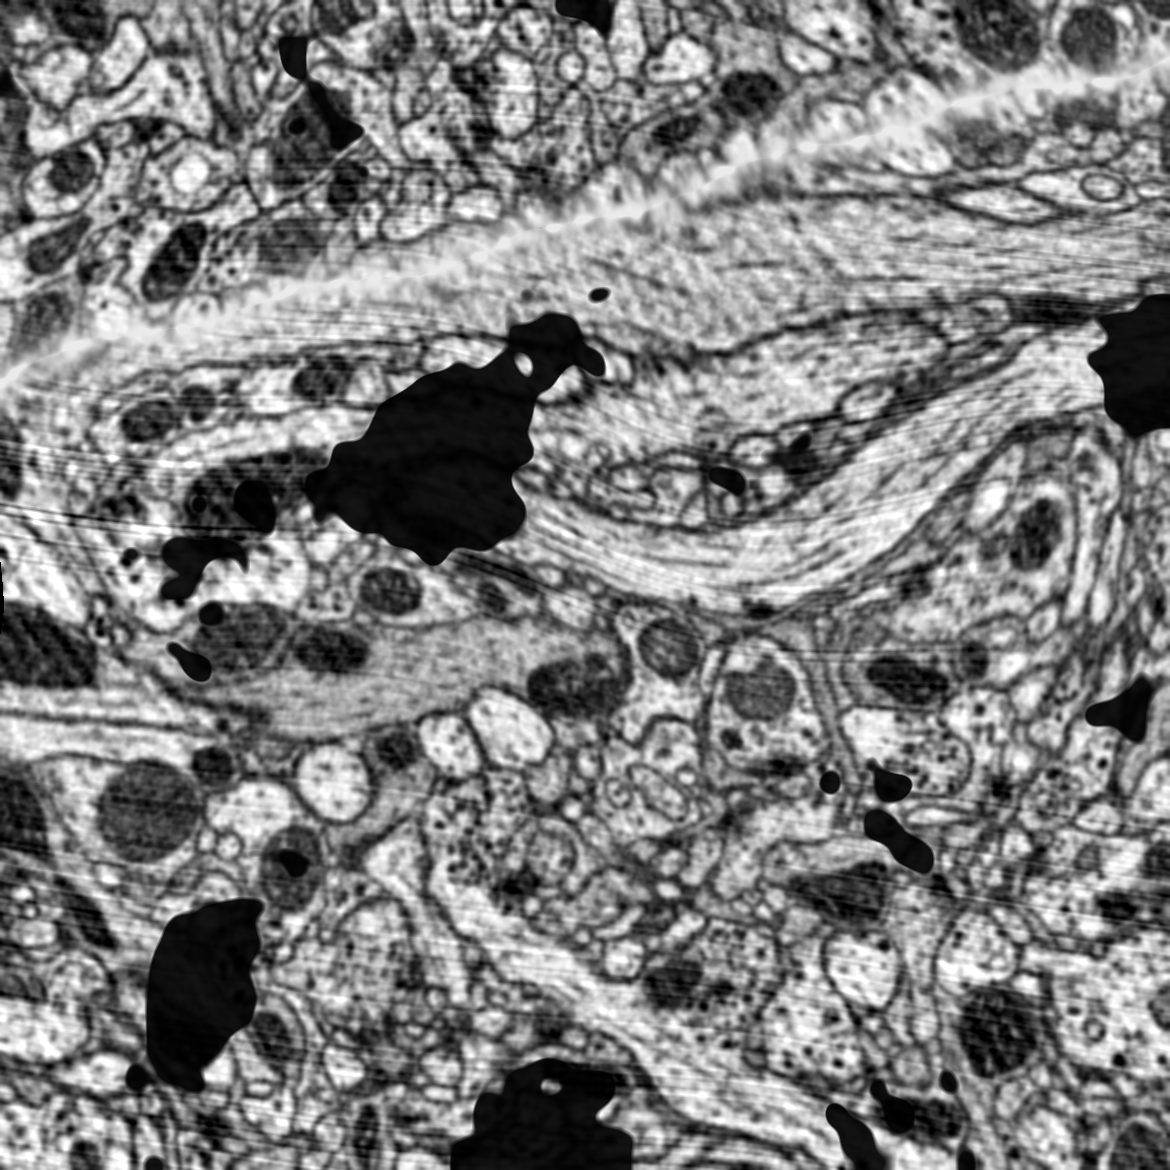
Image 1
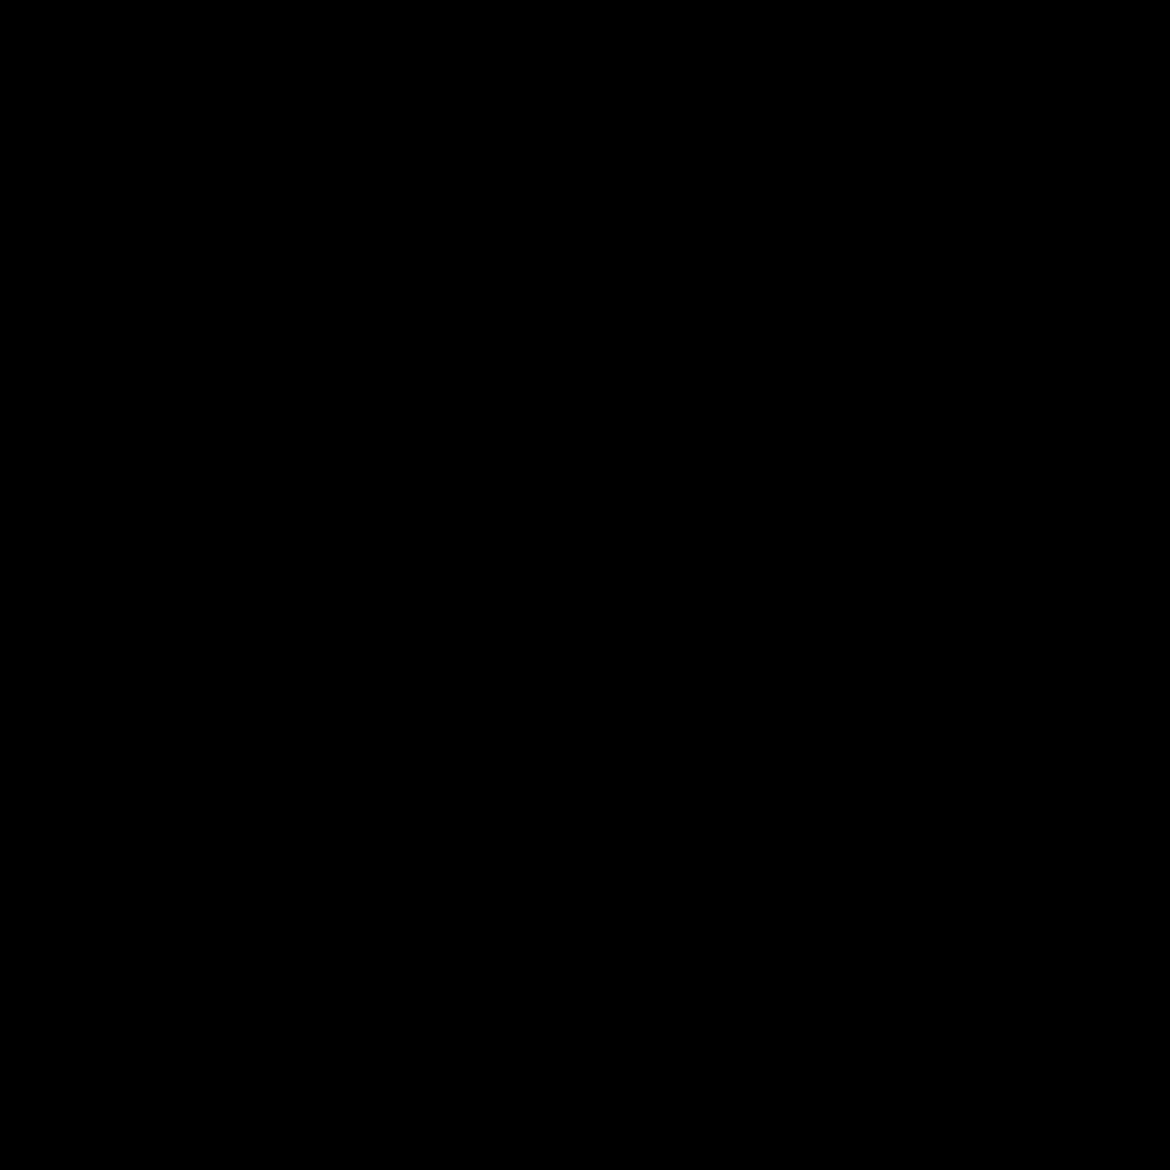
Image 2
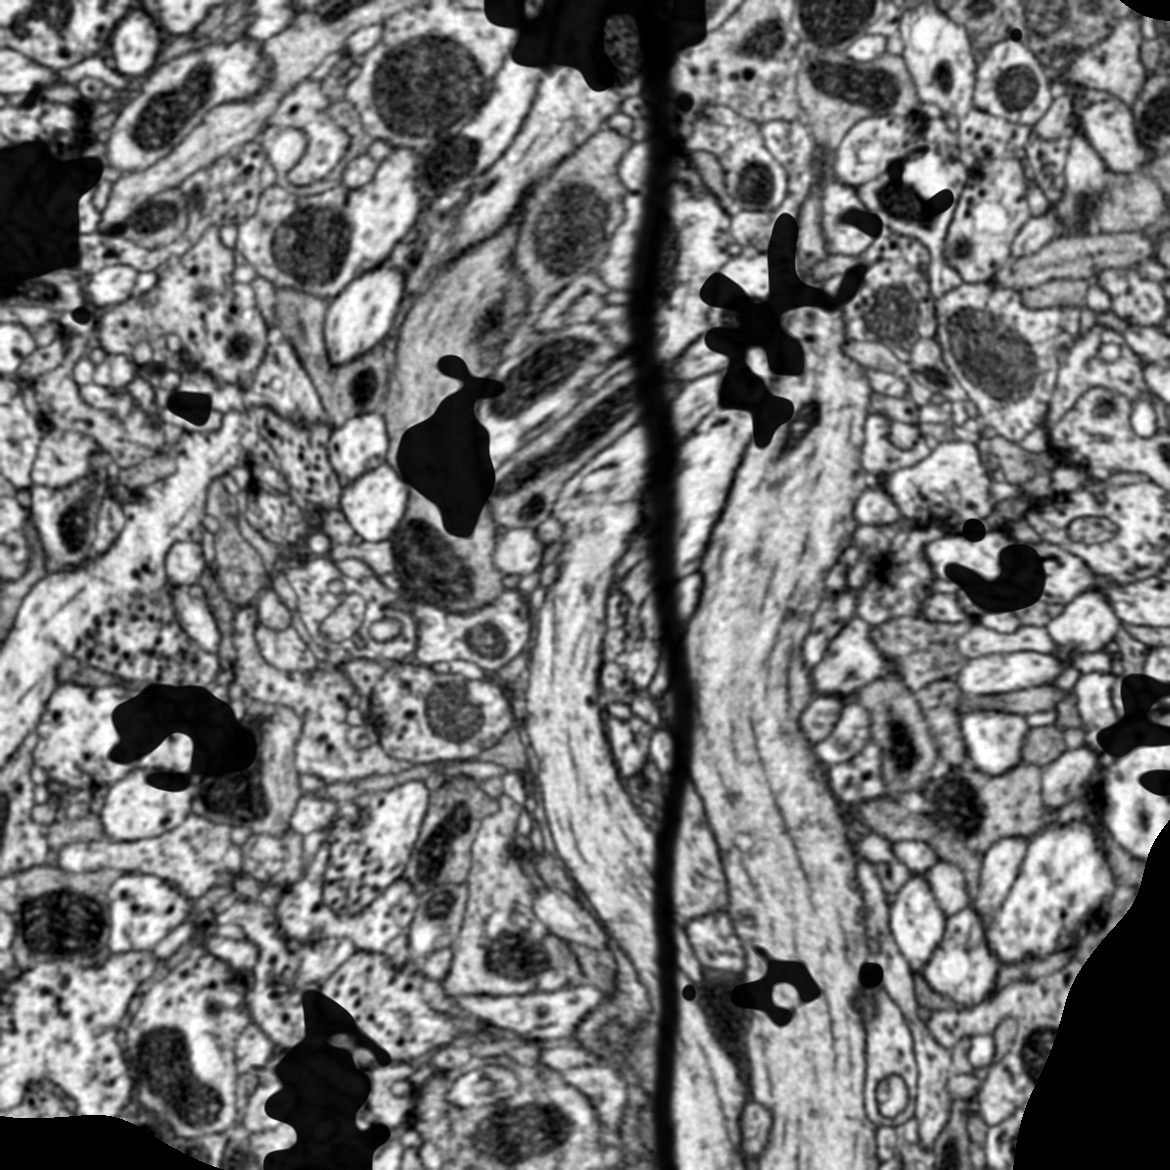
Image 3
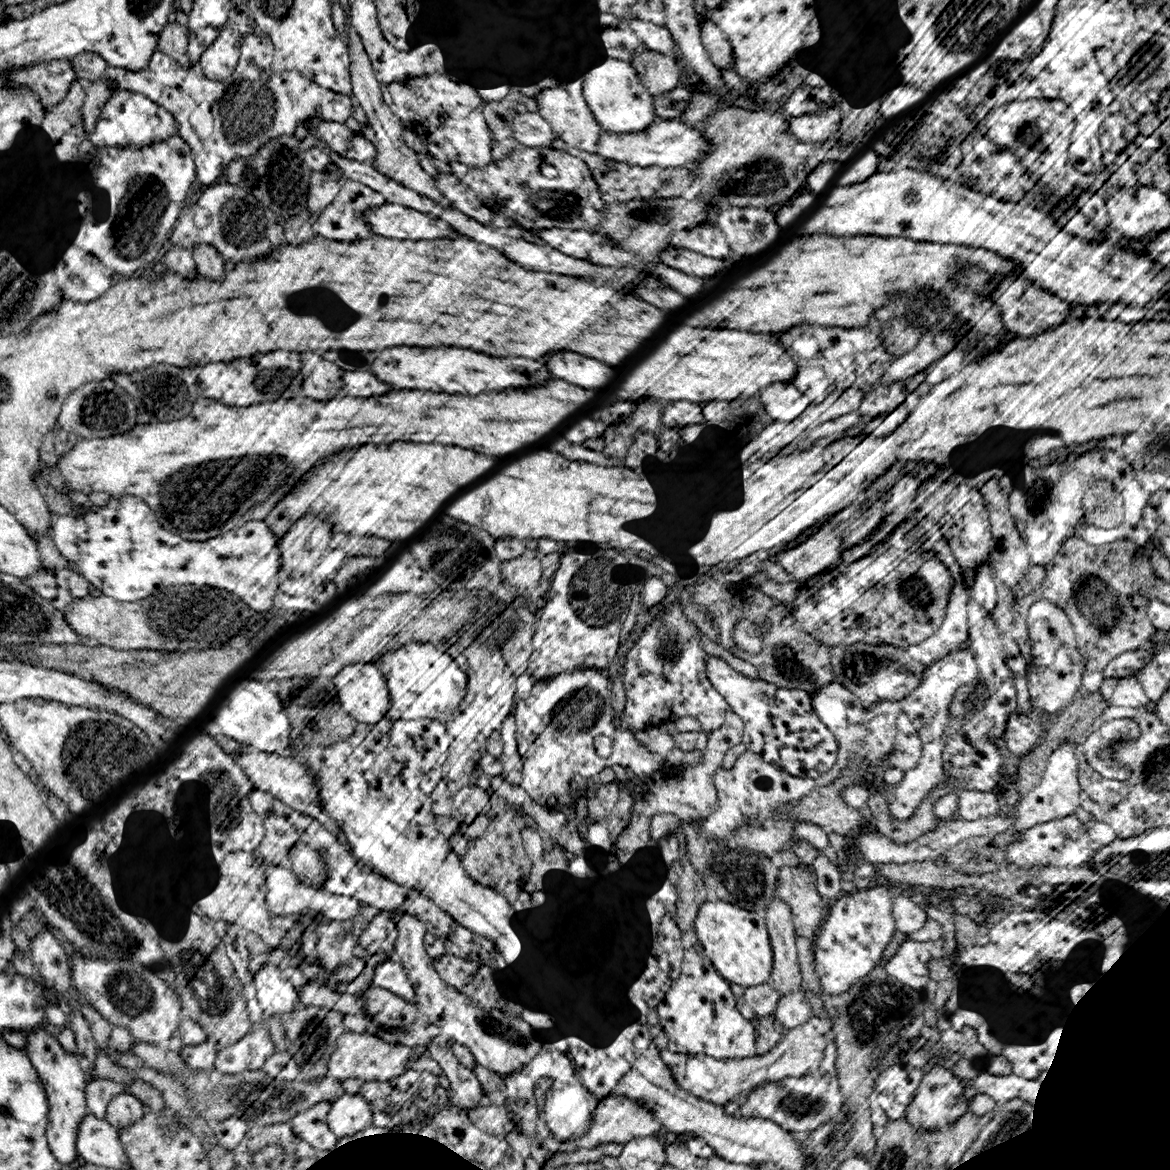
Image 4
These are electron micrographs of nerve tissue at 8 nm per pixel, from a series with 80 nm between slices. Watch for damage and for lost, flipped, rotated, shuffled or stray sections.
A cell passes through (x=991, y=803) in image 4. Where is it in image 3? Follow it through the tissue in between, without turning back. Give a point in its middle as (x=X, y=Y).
(x=253, y=1050)

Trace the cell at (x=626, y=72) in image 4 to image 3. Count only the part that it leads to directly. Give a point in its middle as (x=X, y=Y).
(x=997, y=673)

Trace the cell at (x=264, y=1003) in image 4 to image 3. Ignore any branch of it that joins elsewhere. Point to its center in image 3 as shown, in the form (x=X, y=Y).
(x=111, y=286)

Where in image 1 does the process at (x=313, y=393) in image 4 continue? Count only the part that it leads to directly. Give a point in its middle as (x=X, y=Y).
(x=366, y=387)

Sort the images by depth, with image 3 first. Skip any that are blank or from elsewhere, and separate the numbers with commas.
3, 1, 4

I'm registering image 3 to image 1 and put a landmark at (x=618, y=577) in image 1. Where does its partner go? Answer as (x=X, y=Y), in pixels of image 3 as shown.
(x=551, y=599)

